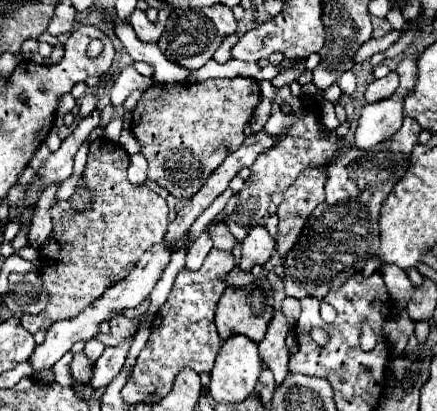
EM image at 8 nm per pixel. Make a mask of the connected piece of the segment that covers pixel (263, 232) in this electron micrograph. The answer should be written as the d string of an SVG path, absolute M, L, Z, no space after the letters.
M255 226L247 234L247 238L241 242L243 256L241 256L241 270L251 270L253 266L265 266L267 260L273 256L275 240L269 236L267 228Z

